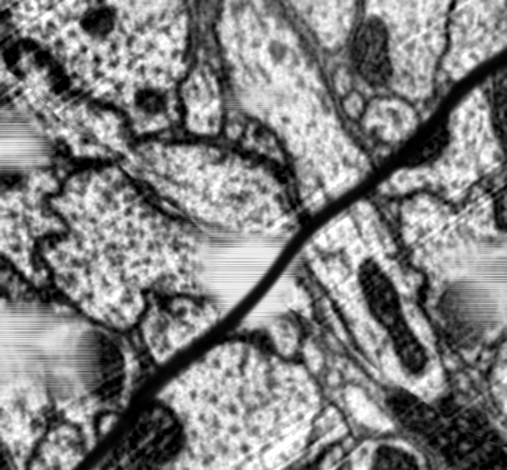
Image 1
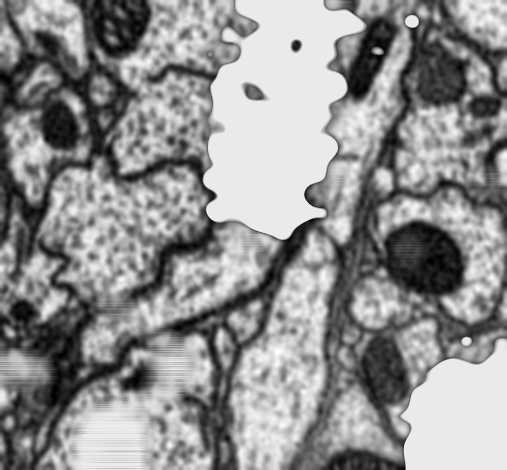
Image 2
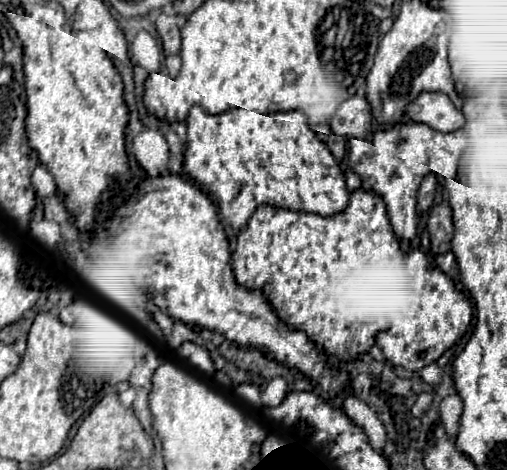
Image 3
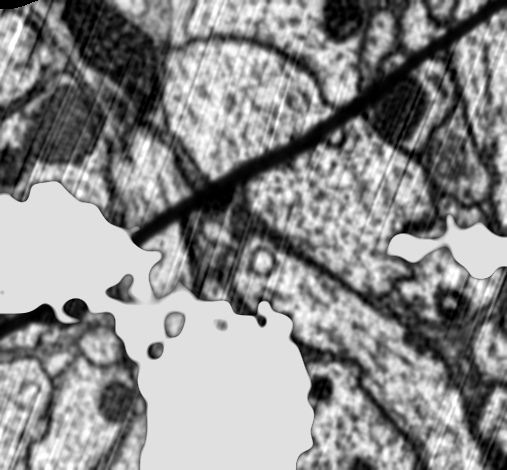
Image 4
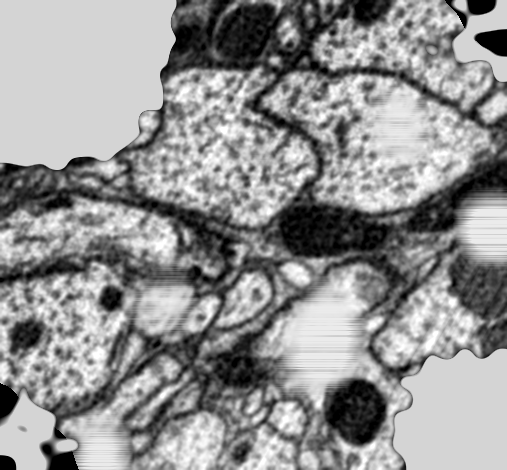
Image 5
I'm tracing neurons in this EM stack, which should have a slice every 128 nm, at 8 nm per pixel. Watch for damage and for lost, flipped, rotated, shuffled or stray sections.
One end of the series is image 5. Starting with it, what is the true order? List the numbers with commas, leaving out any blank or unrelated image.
5, 4, 1, 2, 3

